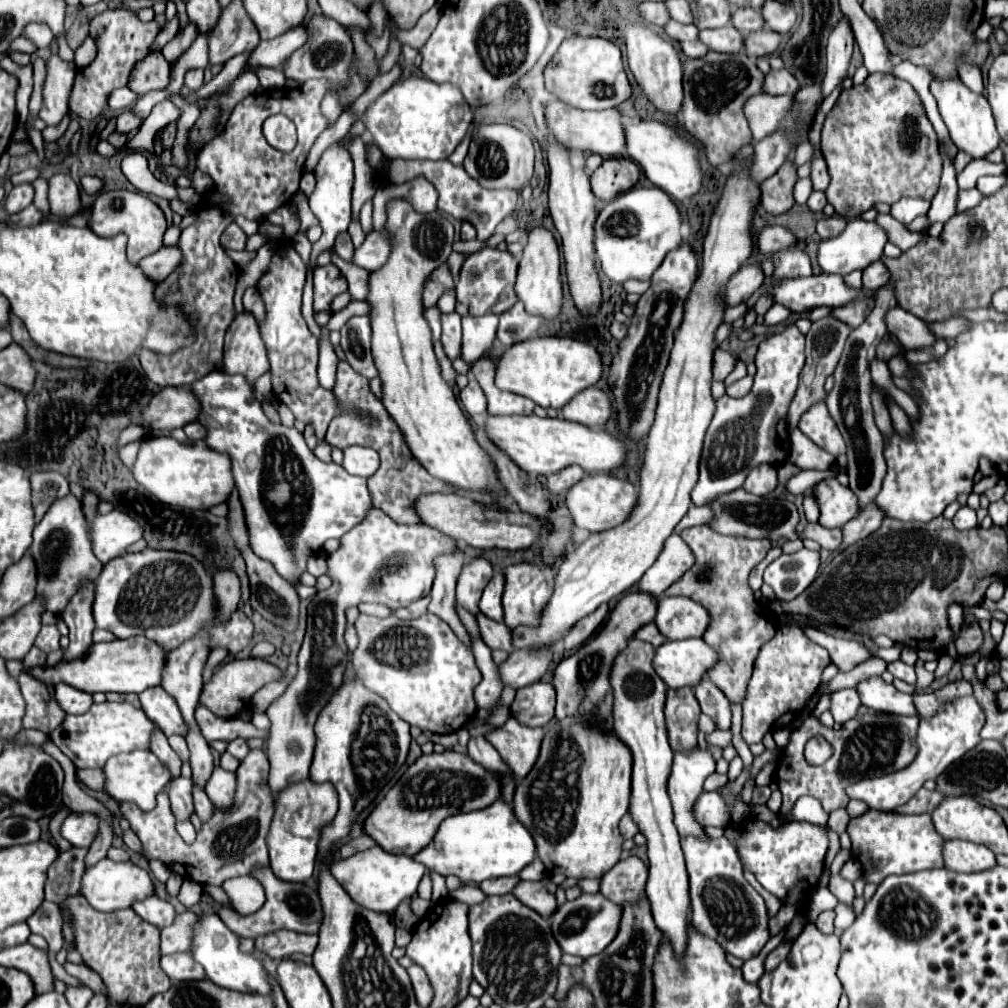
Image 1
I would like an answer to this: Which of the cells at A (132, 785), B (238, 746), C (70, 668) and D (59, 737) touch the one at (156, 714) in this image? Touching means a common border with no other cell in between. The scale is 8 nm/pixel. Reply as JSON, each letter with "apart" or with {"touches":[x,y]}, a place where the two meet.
{"A":"apart","B":"apart","C":{"touches":[148,687]},"D":{"touches":[150,718]}}

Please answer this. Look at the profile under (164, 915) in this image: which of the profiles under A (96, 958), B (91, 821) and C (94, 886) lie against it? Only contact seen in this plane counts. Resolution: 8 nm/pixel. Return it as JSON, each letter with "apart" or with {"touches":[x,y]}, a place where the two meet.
{"A":{"touches":[145,920]},"B":"apart","C":{"touches":[142,900]}}

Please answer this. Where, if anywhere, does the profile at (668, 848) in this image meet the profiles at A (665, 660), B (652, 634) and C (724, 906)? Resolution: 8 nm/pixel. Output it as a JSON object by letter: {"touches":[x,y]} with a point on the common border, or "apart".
{"A":{"touches":[657,672]},"B":{"touches":[646,641]},"C":{"touches":[688,878]}}

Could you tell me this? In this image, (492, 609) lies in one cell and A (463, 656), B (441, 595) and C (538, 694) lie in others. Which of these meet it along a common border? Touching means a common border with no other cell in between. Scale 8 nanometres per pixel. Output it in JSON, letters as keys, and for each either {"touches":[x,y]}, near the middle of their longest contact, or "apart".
{"A":"apart","B":"apart","C":"apart"}

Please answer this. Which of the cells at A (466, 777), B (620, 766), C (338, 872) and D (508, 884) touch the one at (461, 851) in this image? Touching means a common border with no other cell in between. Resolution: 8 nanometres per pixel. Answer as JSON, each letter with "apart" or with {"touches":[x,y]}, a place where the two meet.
{"A":{"touches":[450,816]},"B":{"touches":[525,828]},"C":{"touches":[420,862]},"D":{"touches":[497,877]}}

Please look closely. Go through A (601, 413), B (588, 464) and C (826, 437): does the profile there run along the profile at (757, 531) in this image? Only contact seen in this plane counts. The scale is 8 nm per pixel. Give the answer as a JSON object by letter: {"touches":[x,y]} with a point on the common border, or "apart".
{"A":"apart","B":"apart","C":"apart"}

